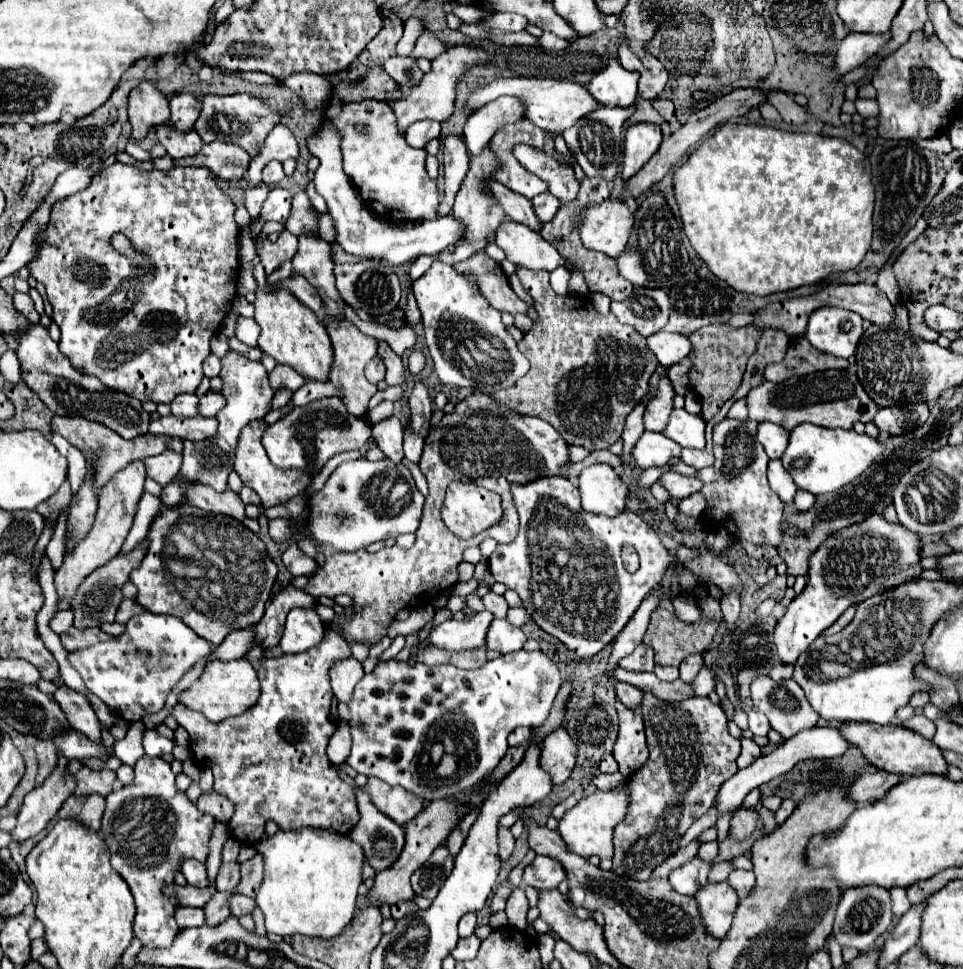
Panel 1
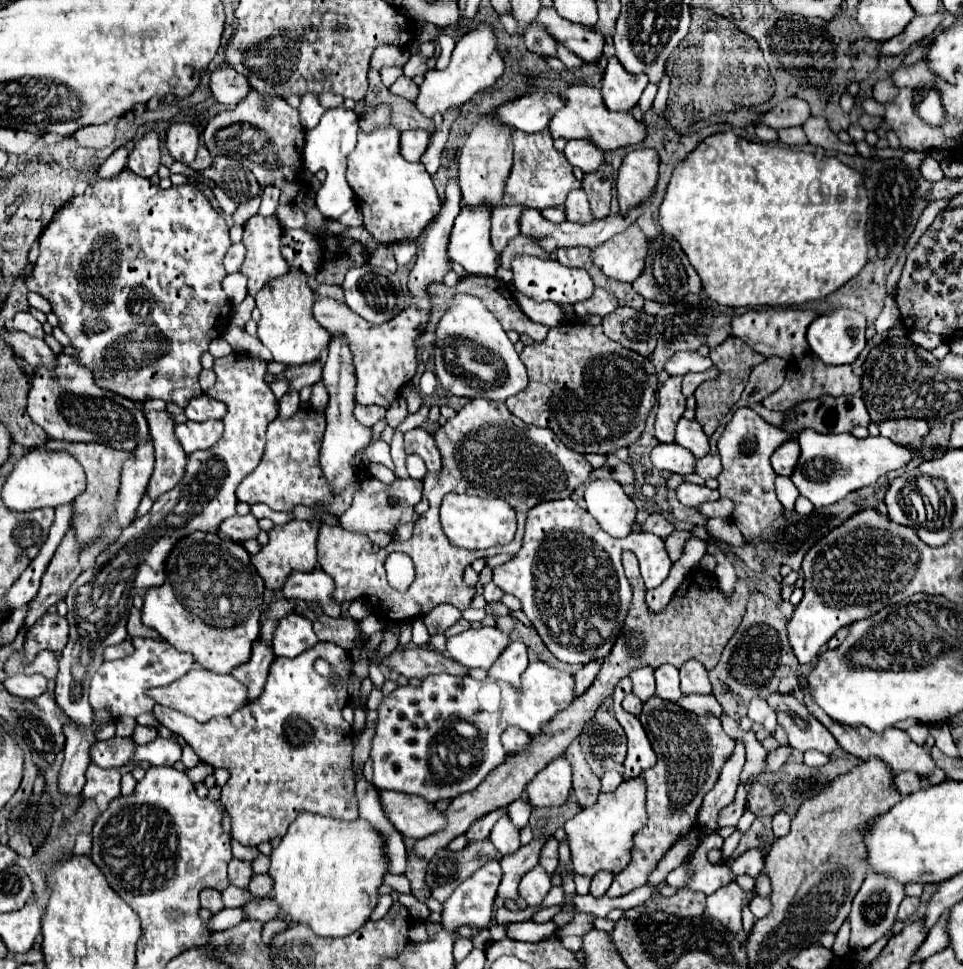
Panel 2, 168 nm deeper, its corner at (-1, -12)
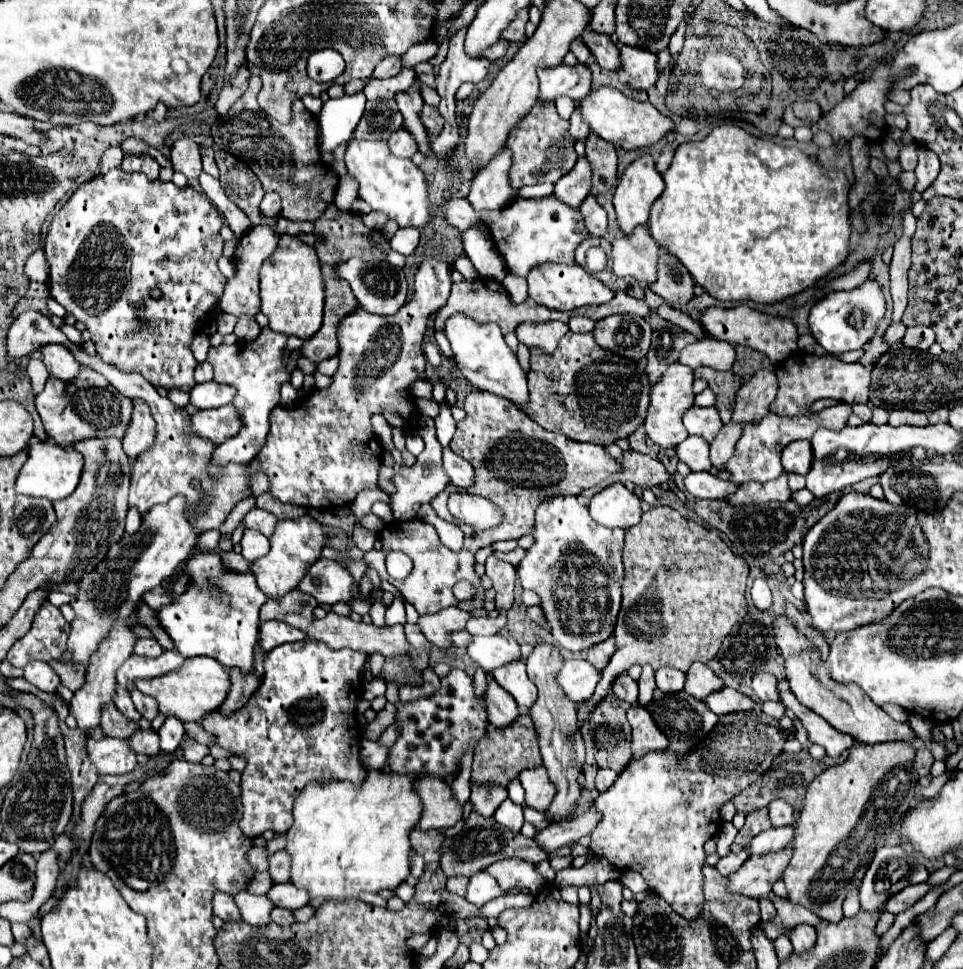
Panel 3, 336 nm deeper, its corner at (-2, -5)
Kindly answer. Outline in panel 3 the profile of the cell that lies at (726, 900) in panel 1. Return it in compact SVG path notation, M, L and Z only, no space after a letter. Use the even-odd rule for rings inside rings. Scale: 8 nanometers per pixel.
M787 845L781 851L751 855L745 865L729 877L731 891L747 897L765 897L773 889L773 885L783 877L791 853L793 847Z

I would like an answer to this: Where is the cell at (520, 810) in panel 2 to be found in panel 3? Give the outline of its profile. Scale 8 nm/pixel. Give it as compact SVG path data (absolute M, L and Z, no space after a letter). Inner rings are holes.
M513 779L513 781L509 781L509 785L507 785L507 791L509 791L509 799L511 799L511 801L515 801L515 803L523 805L523 787L521 787L519 779Z

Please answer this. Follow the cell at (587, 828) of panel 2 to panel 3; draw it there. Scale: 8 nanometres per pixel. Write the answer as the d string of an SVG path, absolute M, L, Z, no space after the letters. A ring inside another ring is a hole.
M741 711L719 717L715 729L705 739L705 745L695 747L683 757L665 749L631 759L615 783L595 801L595 807L603 813L603 821L591 833L589 851L605 857L619 871L637 871L647 881L649 889L661 895L675 913L687 921L695 921L701 915L705 901L701 867L707 855L703 843L709 837L715 837L721 827L719 807L767 773L783 753L785 741L787 731L779 725L779 719L769 717L763 711Z

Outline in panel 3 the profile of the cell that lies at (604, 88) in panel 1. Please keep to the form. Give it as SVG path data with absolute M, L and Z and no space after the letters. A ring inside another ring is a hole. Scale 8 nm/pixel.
M617 43L621 51L621 69L627 73L627 83L633 89L649 89L657 83L659 69L657 69L657 55L641 49L641 47L631 47L625 43Z

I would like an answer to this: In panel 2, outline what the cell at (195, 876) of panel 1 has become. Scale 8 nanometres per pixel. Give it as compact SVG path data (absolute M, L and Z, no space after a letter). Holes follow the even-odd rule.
M204 888L204 890L200 892L200 904L202 904L202 908L210 910L212 914L214 914L214 912L220 912L220 910L224 908L224 904L222 904L222 900L220 900L220 892L210 890L210 888Z

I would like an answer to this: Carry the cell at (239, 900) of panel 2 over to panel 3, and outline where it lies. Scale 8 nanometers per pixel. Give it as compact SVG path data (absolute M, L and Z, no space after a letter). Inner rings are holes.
M265 871L265 873L257 873L257 875L255 875L255 879L253 879L251 885L247 887L247 891L255 893L255 895L265 895L273 885L275 885L275 883L273 883L271 875Z

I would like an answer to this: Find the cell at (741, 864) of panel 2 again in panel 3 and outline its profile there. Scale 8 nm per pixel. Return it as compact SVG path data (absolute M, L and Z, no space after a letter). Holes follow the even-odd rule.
M793 825L779 827L779 829L771 827L771 829L753 837L751 851L753 851L753 855L761 855L761 853L767 853L767 851L779 851L785 845L789 845L791 839L793 839Z

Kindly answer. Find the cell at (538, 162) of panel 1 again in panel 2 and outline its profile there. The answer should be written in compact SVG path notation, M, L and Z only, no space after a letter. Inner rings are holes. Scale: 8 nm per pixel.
M572 190L566 198L566 220L570 222L578 222L578 224L588 224L594 220L590 206L588 206L588 198L586 192L580 190Z

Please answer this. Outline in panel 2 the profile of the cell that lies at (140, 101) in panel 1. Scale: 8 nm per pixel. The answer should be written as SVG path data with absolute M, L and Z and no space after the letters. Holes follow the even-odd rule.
M154 130L146 132L132 148L128 156L128 168L138 176L150 178L160 166L160 138Z

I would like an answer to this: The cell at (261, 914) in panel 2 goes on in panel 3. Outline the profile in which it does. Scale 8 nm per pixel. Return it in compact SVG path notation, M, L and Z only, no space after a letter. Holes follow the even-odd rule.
M277 883L267 897L271 897L271 901L275 901L277 907L285 907L285 909L301 909L303 905L309 903L309 893L305 889L297 889L293 883Z

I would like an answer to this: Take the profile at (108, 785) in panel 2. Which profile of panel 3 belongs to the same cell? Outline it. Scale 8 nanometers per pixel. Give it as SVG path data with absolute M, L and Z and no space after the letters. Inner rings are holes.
M89 739L87 751L101 775L123 775L135 769L137 759L127 739Z

